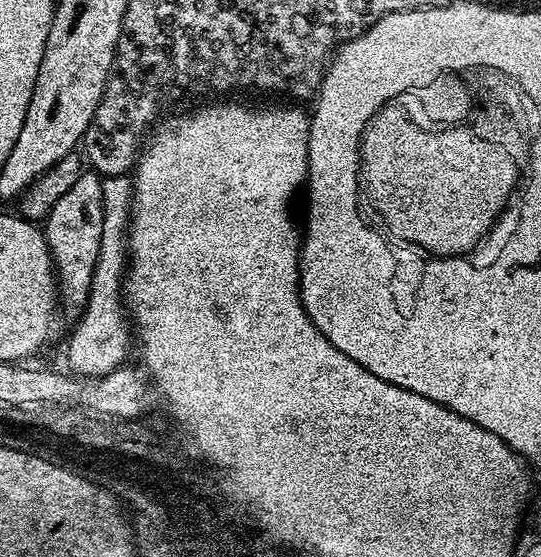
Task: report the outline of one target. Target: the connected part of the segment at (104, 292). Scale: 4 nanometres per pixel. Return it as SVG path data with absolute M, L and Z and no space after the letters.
M127 175L106 176L103 177L103 181L102 246L98 250L98 262L94 266L88 301L84 311L75 321L76 329L68 340L67 371L86 380L97 380L121 367L127 361L124 359L128 356L128 343L133 343L134 340L124 295L124 281L128 271L128 225L132 211L134 180L131 175Z

